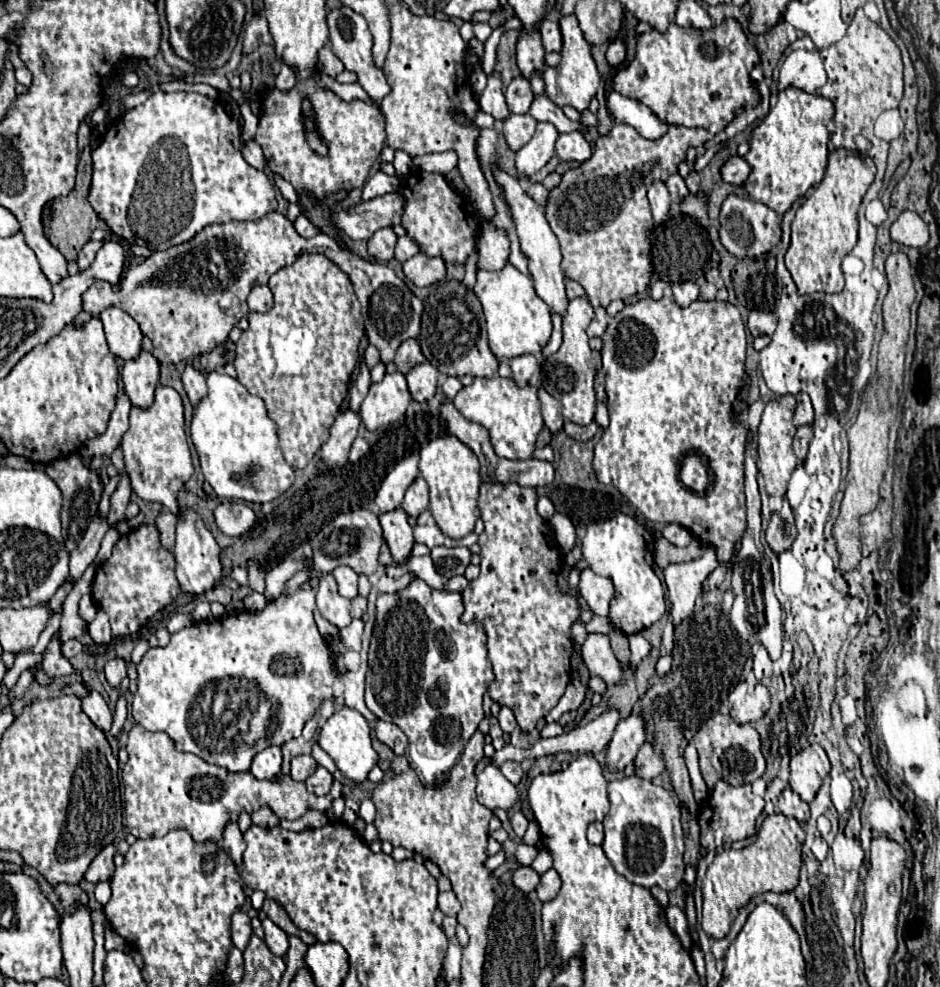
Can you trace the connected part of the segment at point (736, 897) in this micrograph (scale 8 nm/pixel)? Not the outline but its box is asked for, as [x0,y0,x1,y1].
[701,814,806,938]

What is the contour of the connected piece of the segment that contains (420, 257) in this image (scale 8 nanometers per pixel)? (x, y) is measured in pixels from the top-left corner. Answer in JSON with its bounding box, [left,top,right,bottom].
[403,252,445,286]

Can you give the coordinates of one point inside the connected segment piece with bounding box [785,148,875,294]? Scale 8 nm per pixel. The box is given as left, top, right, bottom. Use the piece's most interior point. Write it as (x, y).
(824, 231)

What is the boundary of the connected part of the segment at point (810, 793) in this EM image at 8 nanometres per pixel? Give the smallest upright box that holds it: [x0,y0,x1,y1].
[789,744,829,802]

